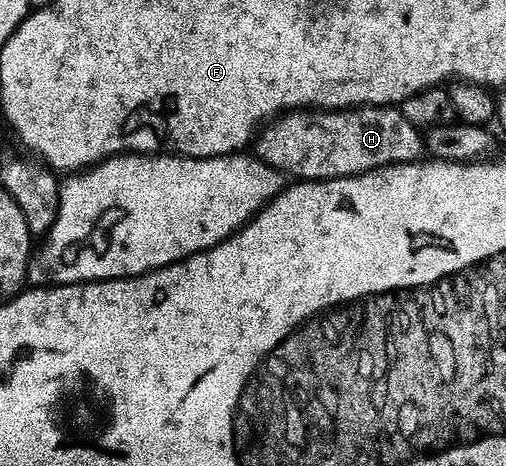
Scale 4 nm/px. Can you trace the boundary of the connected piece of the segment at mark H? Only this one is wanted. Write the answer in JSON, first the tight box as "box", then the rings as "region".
{"box":[256,105,423,180],"region":[[[396,105],[355,106],[347,110],[316,112],[308,109],[290,110],[278,114],[256,135],[256,146],[256,157],[263,159],[271,168],[281,171],[282,175],[294,174],[292,177],[297,180],[346,178],[380,166],[418,161],[423,154],[423,134],[407,120],[407,116],[401,114]]]}

